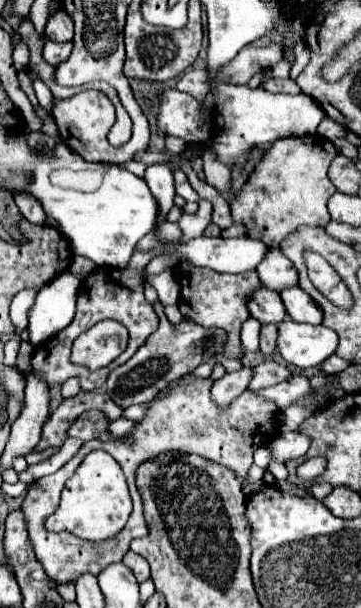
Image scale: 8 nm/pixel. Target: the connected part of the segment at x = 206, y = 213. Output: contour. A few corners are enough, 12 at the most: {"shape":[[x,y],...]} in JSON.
{"shape":[[199,202],[199,212],[179,218],[183,236],[177,242],[203,236],[211,222],[213,206]]}

